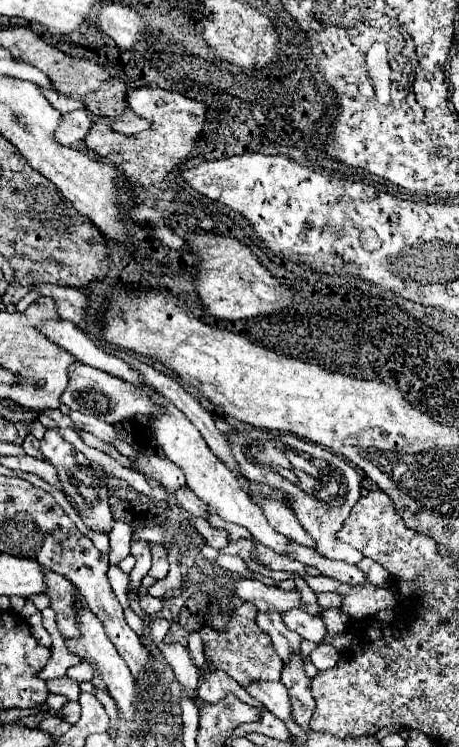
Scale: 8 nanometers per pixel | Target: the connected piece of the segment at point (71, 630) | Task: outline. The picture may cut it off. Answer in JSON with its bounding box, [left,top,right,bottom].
[47,571,79,637]

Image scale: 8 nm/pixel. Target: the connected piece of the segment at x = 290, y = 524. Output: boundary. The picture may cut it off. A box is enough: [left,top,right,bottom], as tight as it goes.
[249,493,313,549]

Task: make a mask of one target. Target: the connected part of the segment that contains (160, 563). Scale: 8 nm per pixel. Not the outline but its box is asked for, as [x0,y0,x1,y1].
[149,543,169,579]

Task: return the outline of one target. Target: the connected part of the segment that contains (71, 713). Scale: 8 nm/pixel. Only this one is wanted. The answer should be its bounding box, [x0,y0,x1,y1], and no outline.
[57,701,80,725]

